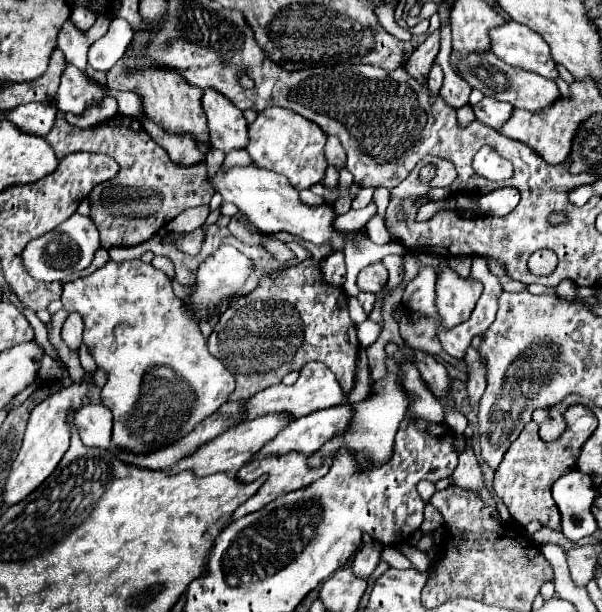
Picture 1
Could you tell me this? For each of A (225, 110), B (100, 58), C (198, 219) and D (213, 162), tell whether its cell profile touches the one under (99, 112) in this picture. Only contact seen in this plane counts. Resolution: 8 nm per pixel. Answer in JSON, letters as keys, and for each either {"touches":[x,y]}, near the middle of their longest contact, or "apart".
{"A":"apart","B":"apart","C":"apart","D":"apart"}

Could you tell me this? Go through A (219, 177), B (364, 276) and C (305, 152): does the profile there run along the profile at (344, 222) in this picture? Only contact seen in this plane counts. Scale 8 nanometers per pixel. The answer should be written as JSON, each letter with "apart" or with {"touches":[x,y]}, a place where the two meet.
{"A":{"touches":[335,226]},"B":"apart","C":"apart"}

